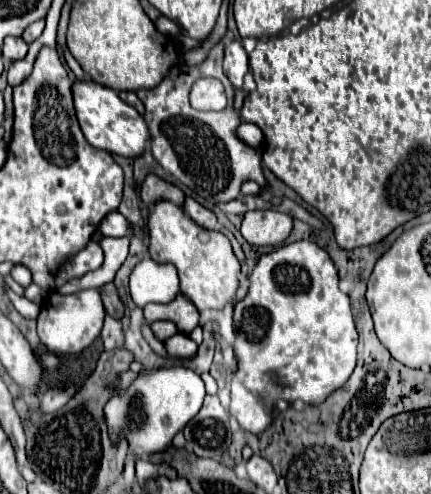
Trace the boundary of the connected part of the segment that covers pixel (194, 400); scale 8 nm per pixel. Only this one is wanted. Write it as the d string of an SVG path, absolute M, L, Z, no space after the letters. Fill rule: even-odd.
M172 366L142 370L126 390L114 392L110 402L104 406L110 440L114 446L118 446L120 440L126 440L136 458L164 452L172 444L174 436L200 412L204 396L202 378L190 368Z

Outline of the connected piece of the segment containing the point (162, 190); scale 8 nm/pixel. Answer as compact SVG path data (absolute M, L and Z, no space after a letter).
M148 174L146 178L144 178L144 182L142 182L142 186L140 186L140 198L142 198L142 202L144 204L154 204L156 200L170 200L170 202L174 202L174 204L178 204L178 206L182 206L182 202L184 202L184 192L178 188L178 186L174 186L174 184L170 184L170 182L166 182L166 180L162 180L162 178L158 178L158 176L154 176L154 174Z

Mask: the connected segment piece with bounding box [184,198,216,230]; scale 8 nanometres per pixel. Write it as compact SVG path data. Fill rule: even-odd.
M186 198L186 206L184 206L184 212L196 222L200 224L202 228L208 228L208 230L214 230L216 226L216 214L208 208L204 208L202 204L198 204L196 200L192 198Z

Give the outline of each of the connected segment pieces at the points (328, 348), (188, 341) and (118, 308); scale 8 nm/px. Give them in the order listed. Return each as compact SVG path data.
M306 240L286 244L258 258L248 276L248 292L234 306L234 356L238 364L230 382L230 414L238 420L240 428L252 434L262 434L262 430L274 422L279 400L288 404L296 400L318 404L350 378L356 366L358 332L352 316L350 293L347 295L340 290L340 277L330 256L318 244Z
M182 332L164 340L164 346L166 346L166 352L174 358L188 358L188 356L194 356L198 352L198 344Z
M106 284L106 286L102 286L102 288L106 290L106 294L104 294L104 296L106 296L106 312L108 312L112 318L120 320L122 314L124 314L124 304L120 302L114 284Z

